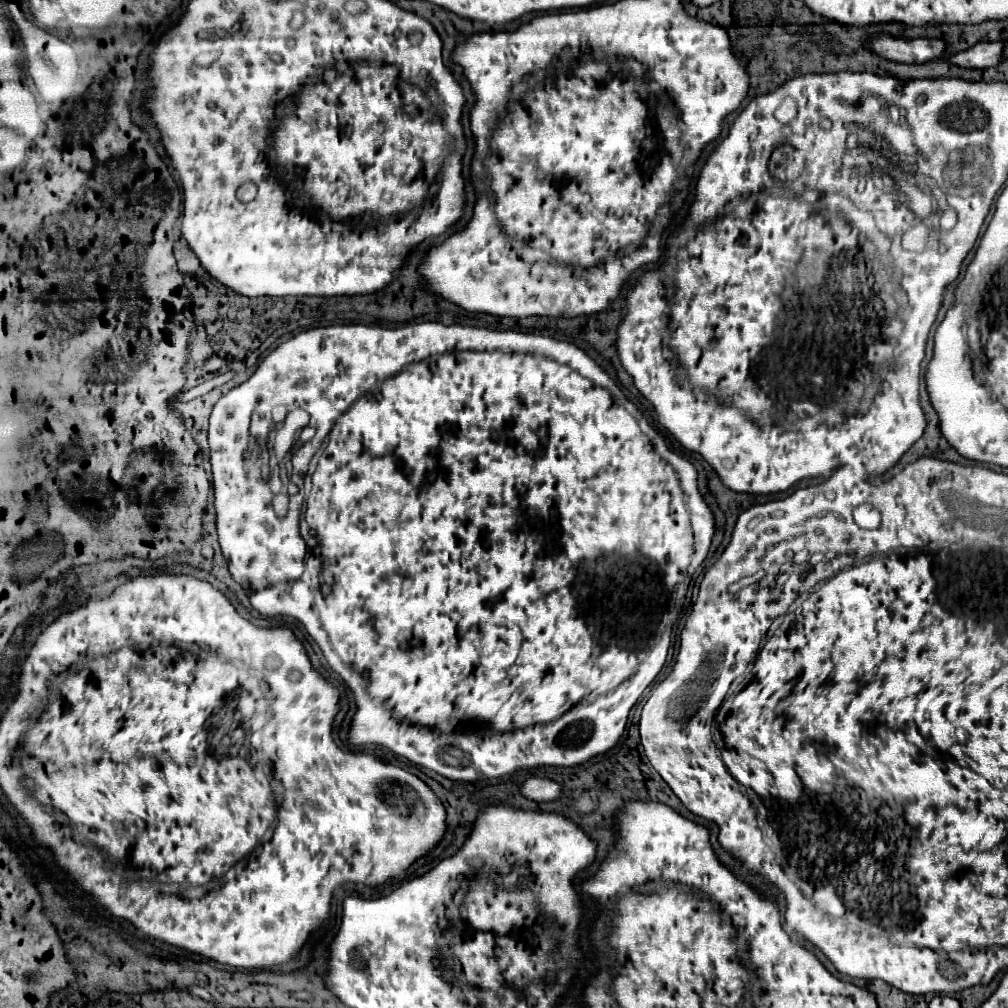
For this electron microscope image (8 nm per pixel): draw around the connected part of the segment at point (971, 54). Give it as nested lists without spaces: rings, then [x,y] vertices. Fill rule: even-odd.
[[[976,44],[970,50],[958,52],[958,54],[944,54],[944,58],[954,64],[954,66],[962,66],[962,68],[990,68],[996,66],[1000,62],[1000,48],[1004,44]]]

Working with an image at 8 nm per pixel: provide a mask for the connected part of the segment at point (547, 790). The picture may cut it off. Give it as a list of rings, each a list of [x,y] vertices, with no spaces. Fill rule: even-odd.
[[[534,776],[528,778],[522,786],[522,794],[536,802],[548,802],[562,796],[562,786],[554,780],[545,777]]]

